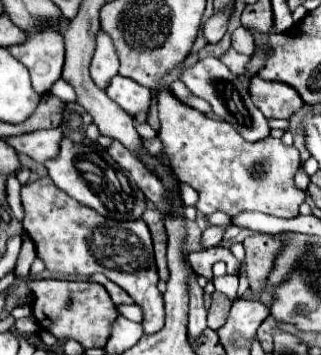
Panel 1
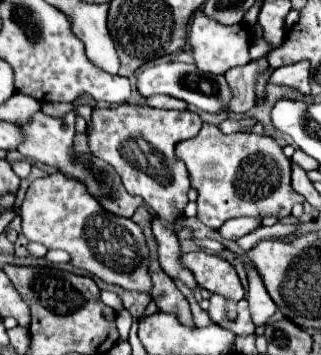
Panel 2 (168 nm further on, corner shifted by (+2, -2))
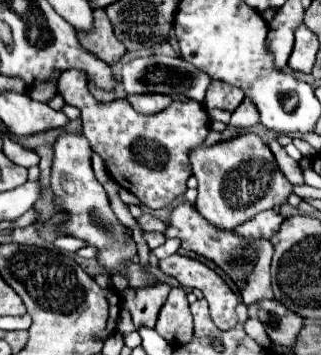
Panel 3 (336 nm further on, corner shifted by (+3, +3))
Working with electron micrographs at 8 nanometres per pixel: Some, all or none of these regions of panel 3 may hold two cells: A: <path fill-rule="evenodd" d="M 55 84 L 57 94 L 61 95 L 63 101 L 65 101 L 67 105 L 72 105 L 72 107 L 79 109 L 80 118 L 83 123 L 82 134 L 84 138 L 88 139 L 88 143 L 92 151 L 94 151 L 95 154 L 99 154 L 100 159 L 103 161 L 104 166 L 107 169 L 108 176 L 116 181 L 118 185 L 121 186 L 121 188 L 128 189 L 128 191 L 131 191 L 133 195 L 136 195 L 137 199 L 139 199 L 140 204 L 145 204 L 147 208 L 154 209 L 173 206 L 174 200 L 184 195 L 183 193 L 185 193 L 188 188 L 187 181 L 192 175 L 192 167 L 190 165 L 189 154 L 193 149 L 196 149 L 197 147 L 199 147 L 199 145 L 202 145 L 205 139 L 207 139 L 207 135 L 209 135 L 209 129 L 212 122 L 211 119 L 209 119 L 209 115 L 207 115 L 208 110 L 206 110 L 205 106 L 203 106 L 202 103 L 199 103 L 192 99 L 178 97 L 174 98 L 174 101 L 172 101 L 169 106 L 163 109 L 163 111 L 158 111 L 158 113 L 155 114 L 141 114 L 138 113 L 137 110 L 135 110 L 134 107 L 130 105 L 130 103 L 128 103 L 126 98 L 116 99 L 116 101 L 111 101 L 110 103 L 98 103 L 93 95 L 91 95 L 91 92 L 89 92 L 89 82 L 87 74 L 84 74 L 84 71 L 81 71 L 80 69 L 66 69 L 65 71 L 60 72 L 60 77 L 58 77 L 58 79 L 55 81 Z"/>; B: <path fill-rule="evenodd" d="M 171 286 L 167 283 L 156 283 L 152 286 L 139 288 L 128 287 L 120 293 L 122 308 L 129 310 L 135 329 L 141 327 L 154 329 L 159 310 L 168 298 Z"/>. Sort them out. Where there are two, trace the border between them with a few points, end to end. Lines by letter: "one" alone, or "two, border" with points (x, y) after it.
A: one
B: one

